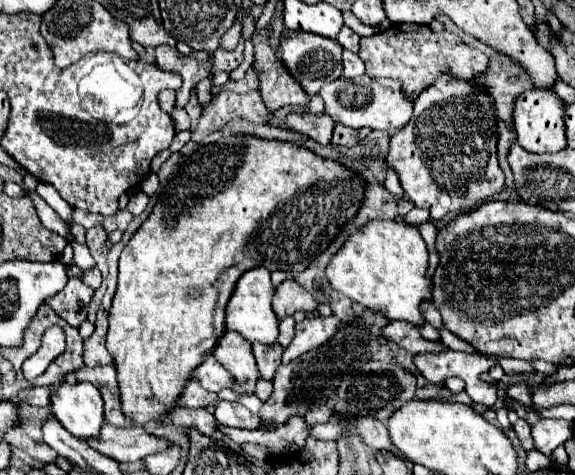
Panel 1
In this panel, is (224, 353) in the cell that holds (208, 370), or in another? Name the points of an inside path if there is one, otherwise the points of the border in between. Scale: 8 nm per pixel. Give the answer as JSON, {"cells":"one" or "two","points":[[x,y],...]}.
{"cells":"two","points":[[212,354],[215,356],[215,359],[217,359],[217,361],[232,375],[232,389]]}

